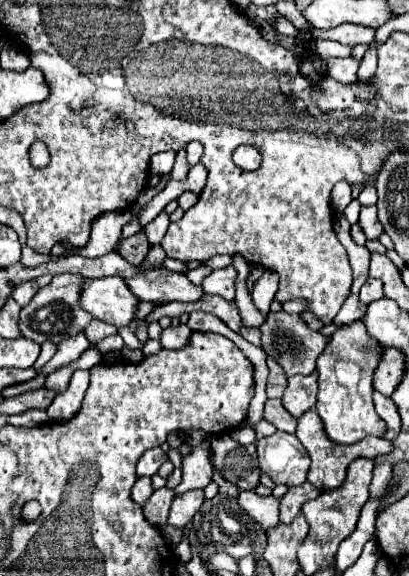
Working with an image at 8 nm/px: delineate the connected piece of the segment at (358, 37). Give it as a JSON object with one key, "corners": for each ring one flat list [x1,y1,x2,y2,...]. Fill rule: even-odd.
{"corners":[[347,23,341,27,333,27,329,31,317,31,313,29,313,37,315,39,333,39,345,45,359,45,359,43,373,43,375,41,375,29,365,27,365,25,355,25,355,23]]}

